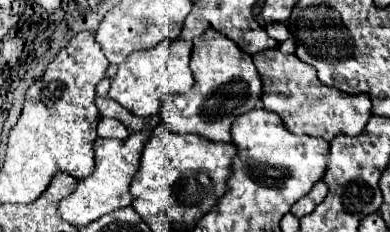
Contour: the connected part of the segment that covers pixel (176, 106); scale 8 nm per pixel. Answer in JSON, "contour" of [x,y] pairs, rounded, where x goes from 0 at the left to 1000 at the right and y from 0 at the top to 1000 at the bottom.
{"contour":[[[523,138],[497,164],[492,207],[497,371],[477,405],[421,405],[410,435],[410,517],[436,569],[508,578],[544,612],[590,612],[590,543],[605,500],[656,466],[672,353],[641,233],[564,138]]]}

